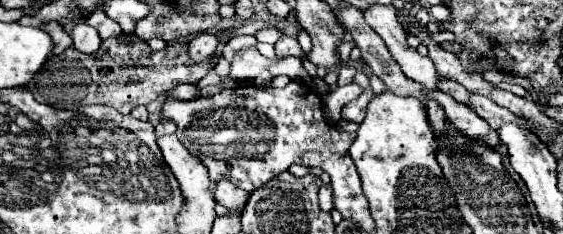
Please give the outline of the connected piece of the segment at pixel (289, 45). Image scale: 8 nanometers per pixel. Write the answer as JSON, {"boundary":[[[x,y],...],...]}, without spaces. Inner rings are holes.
{"boundary":[[[283,36],[277,40],[275,44],[275,54],[277,58],[285,58],[285,56],[303,56],[303,50],[297,42],[297,38],[291,38],[291,36]]]}

